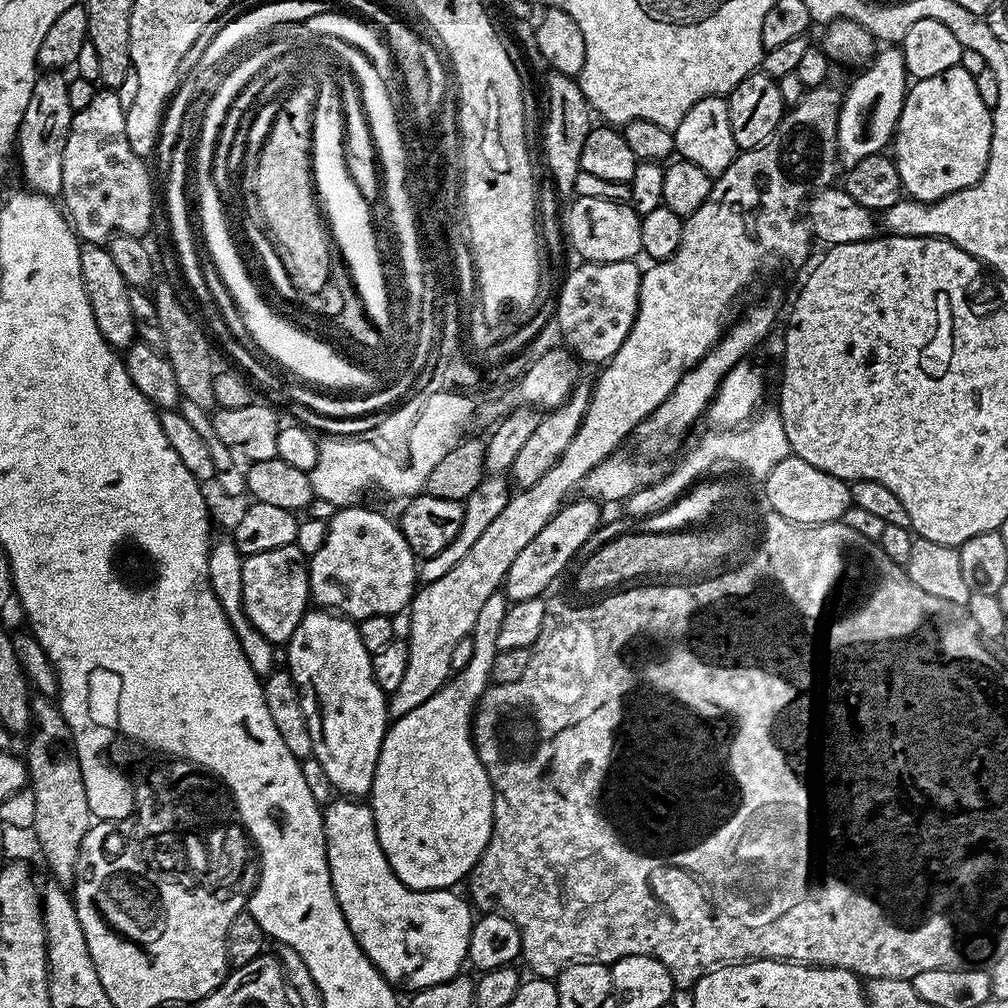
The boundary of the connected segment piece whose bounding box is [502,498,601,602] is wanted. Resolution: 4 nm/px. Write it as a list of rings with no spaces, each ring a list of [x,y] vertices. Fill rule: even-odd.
[[[591,498],[573,499],[565,503],[560,511],[534,534],[533,540],[514,558],[506,574],[502,591],[509,601],[525,600],[535,596],[543,597],[544,591],[556,580],[556,575],[576,556],[576,551],[591,538],[600,524],[601,505]]]

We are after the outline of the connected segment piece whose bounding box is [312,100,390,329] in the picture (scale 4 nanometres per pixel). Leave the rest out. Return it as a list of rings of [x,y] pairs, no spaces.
[[[316,100],[320,107],[320,124],[312,124],[312,145],[316,152],[318,182],[316,193],[323,195],[327,213],[332,214],[336,225],[336,237],[341,247],[340,254],[347,264],[348,272],[356,285],[367,314],[376,328],[390,322],[388,315],[388,288],[384,285],[384,268],[380,265],[380,252],[376,249],[377,233],[374,231],[374,217],[370,201],[358,190],[348,173],[348,161],[344,151],[344,113],[336,116],[336,104],[332,100]]]

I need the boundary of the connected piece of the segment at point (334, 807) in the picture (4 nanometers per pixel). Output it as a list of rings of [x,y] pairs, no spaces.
[[[336,798],[323,814],[336,901],[358,946],[388,983],[397,990],[419,990],[461,975],[474,923],[469,901],[465,897],[464,901],[456,890],[420,892],[406,887],[394,874],[378,842],[376,823],[367,803],[356,798]]]

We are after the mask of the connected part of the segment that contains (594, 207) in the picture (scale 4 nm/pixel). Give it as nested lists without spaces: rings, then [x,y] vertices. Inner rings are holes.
[[[606,198],[573,199],[572,209],[566,214],[566,240],[572,243],[581,261],[590,264],[606,262],[626,262],[636,260],[641,255],[642,226],[641,216],[632,209],[631,203],[619,204]]]

